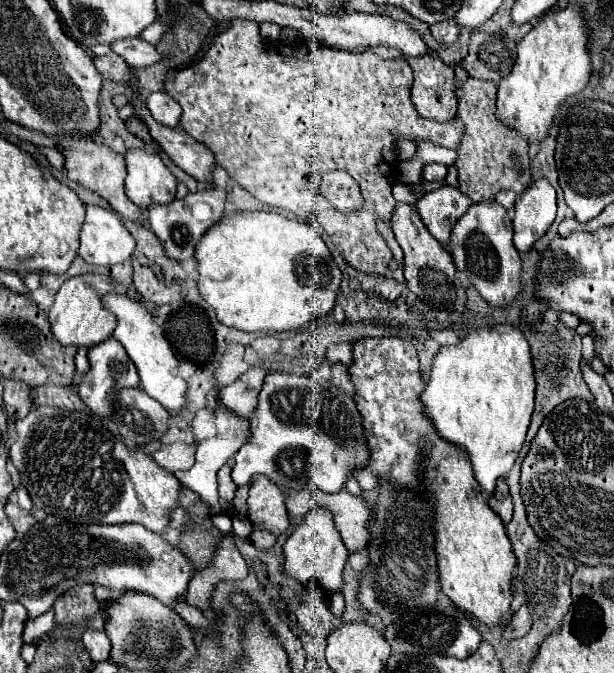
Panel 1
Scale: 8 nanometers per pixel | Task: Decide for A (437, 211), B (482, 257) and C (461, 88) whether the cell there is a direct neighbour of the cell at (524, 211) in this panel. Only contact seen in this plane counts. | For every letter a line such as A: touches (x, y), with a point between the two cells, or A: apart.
A: apart
B: touches (512, 234)
C: touches (526, 186)

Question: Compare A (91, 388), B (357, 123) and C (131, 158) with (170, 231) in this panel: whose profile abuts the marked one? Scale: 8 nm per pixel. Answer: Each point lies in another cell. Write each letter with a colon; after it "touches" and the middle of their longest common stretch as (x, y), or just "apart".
A: apart
B: touches (225, 170)
C: touches (161, 203)

